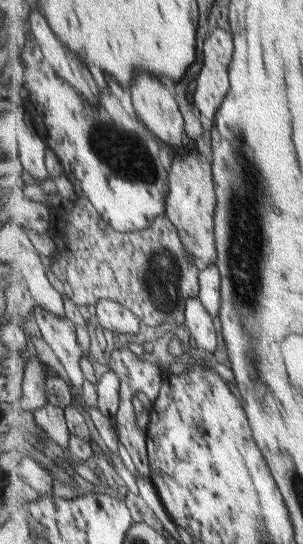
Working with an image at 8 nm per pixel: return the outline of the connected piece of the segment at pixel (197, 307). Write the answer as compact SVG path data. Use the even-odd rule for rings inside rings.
M200 297L190 299L187 307L187 326L198 346L207 350L209 355L219 348L219 334L215 326L215 316L207 310Z

